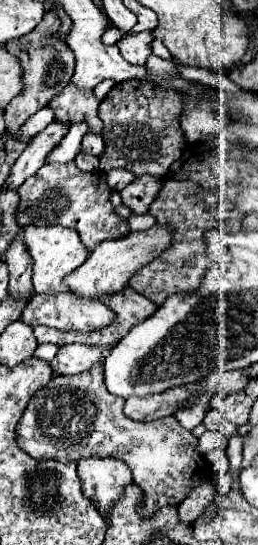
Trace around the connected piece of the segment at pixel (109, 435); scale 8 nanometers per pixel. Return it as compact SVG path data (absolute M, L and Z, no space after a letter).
M94 364L84 374L74 376L52 376L52 380L42 386L36 396L28 402L18 426L16 426L16 442L18 446L30 454L34 460L56 460L56 462L78 462L82 458L116 458L128 464L134 476L134 484L140 486L144 498L142 508L138 508L138 514L142 518L148 518L156 514L162 506L178 506L186 494L190 494L190 486L202 478L202 474L212 474L210 466L202 456L196 452L198 440L192 436L192 432L184 430L174 416L168 416L164 420L156 422L134 422L124 416L122 412L124 398L114 396L106 390L104 384L104 366Z

